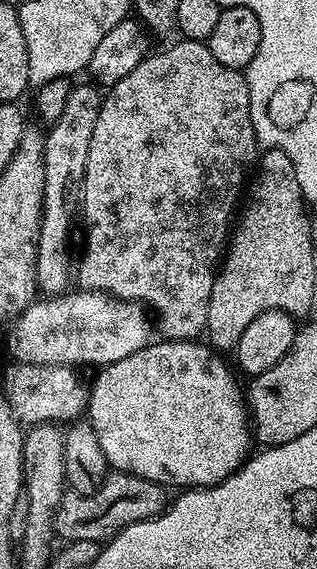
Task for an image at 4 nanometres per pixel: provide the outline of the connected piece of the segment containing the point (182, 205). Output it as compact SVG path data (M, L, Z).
M180 38L178 42L172 47L165 48L164 51L157 52L156 55L148 54L141 61L141 65L133 69L133 73L120 77L114 87L106 92L97 117L97 125L93 129L93 137L89 141L89 157L83 174L81 219L83 215L84 221L87 222L87 252L84 253L80 263L78 260L77 275L79 271L80 288L101 291L114 299L127 299L130 303L141 303L144 308L150 309L157 324L158 334L160 331L163 334L160 336L164 340L195 341L206 332L207 310L213 293L217 268L224 258L225 248L229 243L229 232L233 227L233 216L240 206L245 184L256 166L261 146L259 140L255 138L253 121L250 120L249 89L244 72L234 71L221 65L221 61L213 57L206 42L184 38Z

